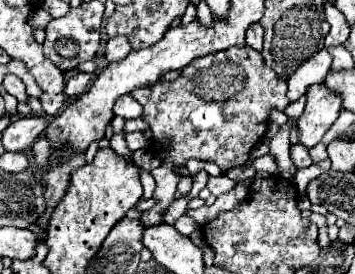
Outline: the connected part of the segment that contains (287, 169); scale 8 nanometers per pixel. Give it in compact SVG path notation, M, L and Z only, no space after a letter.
M289 120L287 124L283 124L279 128L277 136L269 144L269 154L275 158L279 176L285 176L287 180L293 180L295 178L295 172L297 172L297 166L291 162L291 152L289 152L289 148L291 148L289 146L289 134L293 130L293 122L295 120Z

